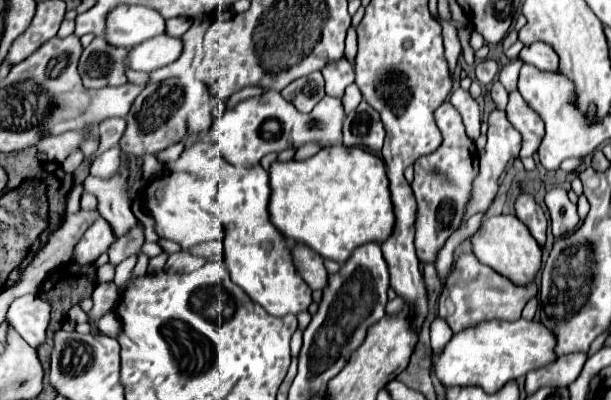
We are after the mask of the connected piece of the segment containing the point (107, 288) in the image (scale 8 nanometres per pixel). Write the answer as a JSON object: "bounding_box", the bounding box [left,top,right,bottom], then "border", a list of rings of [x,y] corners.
{"bounding_box":[89,281,119,323],"border":[[[109,281],[109,283],[99,283],[99,285],[95,287],[91,299],[93,299],[93,311],[89,313],[89,319],[91,319],[91,323],[93,323],[97,317],[105,315],[107,311],[115,311],[117,299],[119,299],[117,285],[115,285],[113,281]]]}

